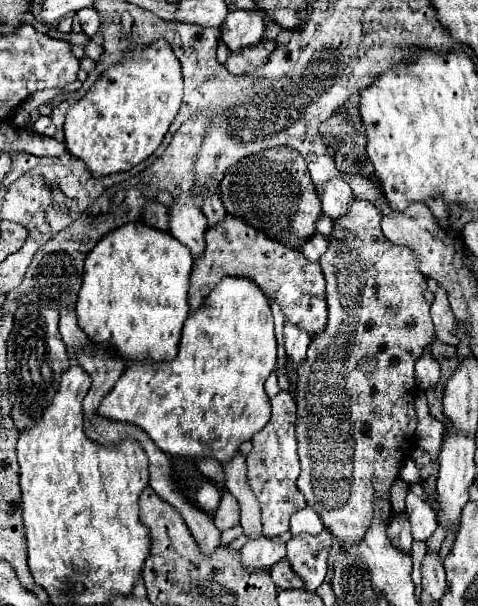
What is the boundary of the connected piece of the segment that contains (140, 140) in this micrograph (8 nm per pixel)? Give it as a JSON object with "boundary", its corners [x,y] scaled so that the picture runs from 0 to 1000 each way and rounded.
{"boundary":[[[331,64],[305,74],[280,71],[264,81],[255,101],[218,114],[209,130],[180,150],[180,157],[146,173],[134,203],[138,243],[155,259],[172,262],[184,272],[188,285],[197,285],[201,292],[247,282],[272,282],[280,272],[297,269],[331,246],[377,180],[377,170],[381,170],[381,117],[351,68]]]}

